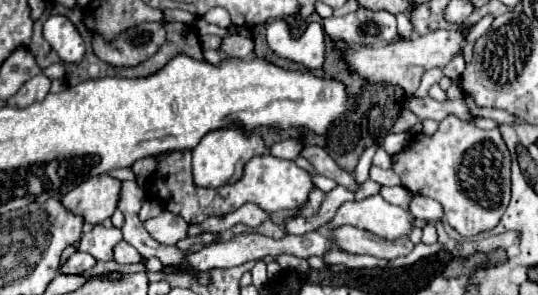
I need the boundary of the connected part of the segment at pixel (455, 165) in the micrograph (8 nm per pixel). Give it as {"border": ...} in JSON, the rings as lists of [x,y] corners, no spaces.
{"border":[[[448,115],[446,119],[442,119],[434,135],[418,133],[402,151],[392,155],[392,169],[400,177],[402,185],[410,189],[410,193],[436,199],[444,209],[448,225],[462,237],[474,237],[478,233],[494,229],[510,201],[510,153],[500,137],[500,131],[478,129],[458,119],[456,115]]]}

